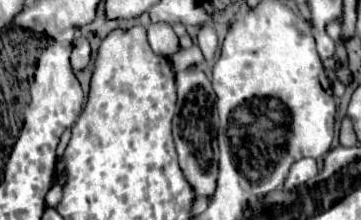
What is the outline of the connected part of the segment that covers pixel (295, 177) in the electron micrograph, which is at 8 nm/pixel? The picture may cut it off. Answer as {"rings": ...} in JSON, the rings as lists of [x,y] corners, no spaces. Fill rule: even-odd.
{"rings":[[[301,159],[293,163],[293,167],[289,169],[289,175],[285,179],[285,189],[293,189],[311,179],[313,175],[317,175],[317,163],[313,159]]]}

